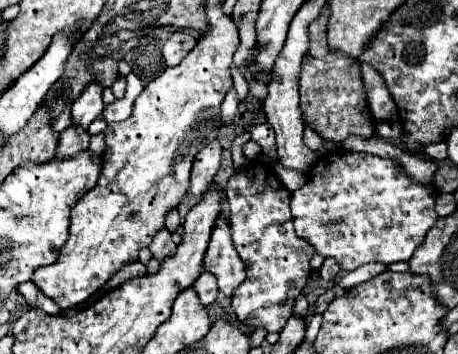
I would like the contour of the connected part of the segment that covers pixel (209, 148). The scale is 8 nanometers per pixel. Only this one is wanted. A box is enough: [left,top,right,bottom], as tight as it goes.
[185,142,221,198]

